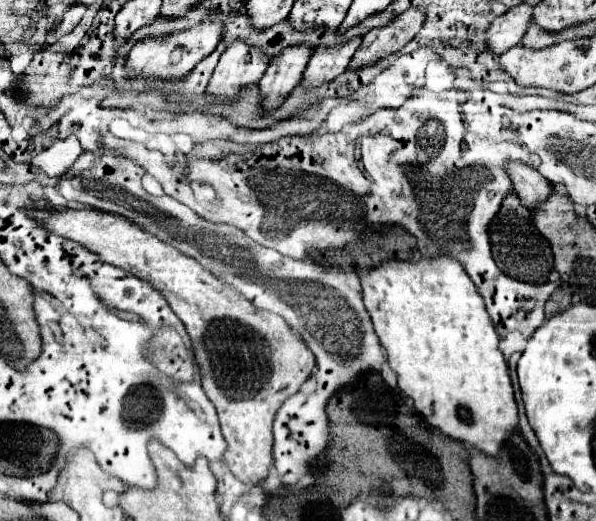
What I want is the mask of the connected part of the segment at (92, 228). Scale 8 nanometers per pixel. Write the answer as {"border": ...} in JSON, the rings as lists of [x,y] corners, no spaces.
{"border":[[[53,209],[51,215],[45,215],[41,223],[55,235],[61,235],[65,239],[77,241],[81,245],[87,245],[93,253],[97,253],[103,261],[117,265],[129,273],[135,273],[137,277],[143,277],[143,281],[155,285],[159,293],[167,299],[175,315],[185,323],[185,329],[191,337],[193,351],[199,363],[199,373],[203,381],[203,389],[209,397],[209,401],[215,405],[223,437],[227,441],[227,453],[225,463],[231,469],[231,473],[243,481],[243,483],[261,483],[267,479],[269,469],[273,465],[273,433],[271,425],[275,419],[275,413],[279,405],[291,395],[299,391],[299,387],[307,381],[315,367],[315,355],[311,349],[303,343],[301,337],[297,337],[287,321],[271,311],[257,309],[251,305],[239,291],[225,285],[221,279],[217,279],[213,273],[209,273],[205,267],[201,267],[195,259],[183,255],[175,247],[159,241],[155,235],[147,233],[139,225],[129,223],[121,215],[113,213],[99,213],[99,211],[75,211],[75,209]]]}

